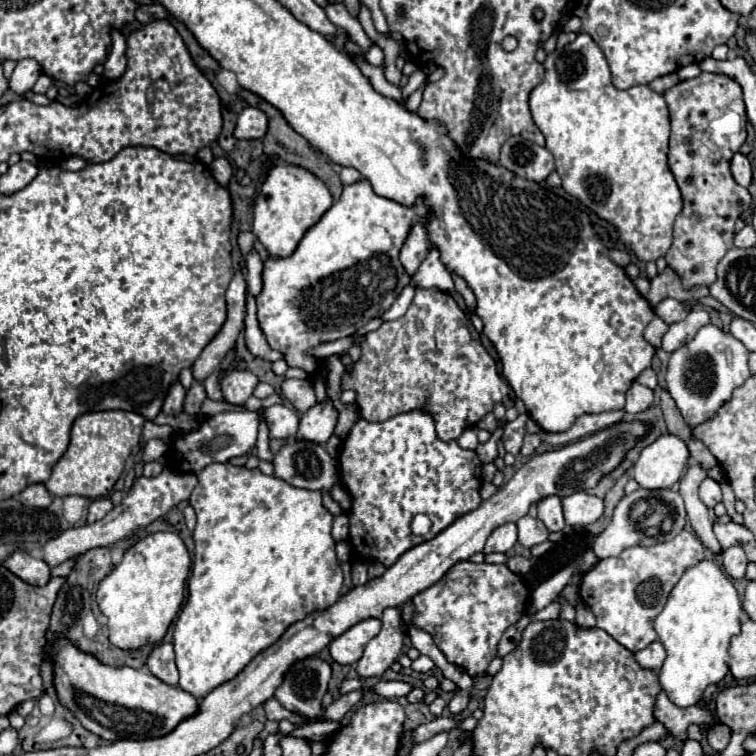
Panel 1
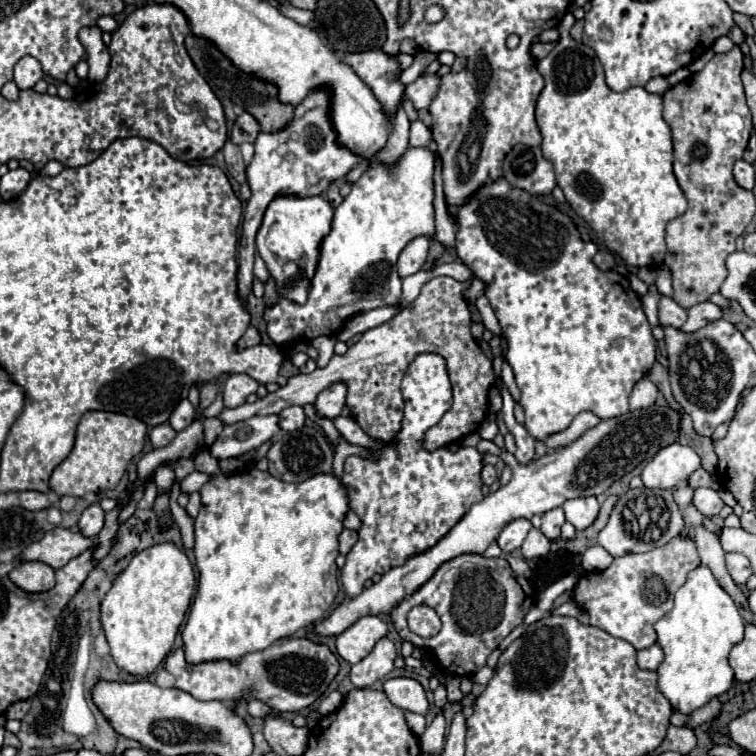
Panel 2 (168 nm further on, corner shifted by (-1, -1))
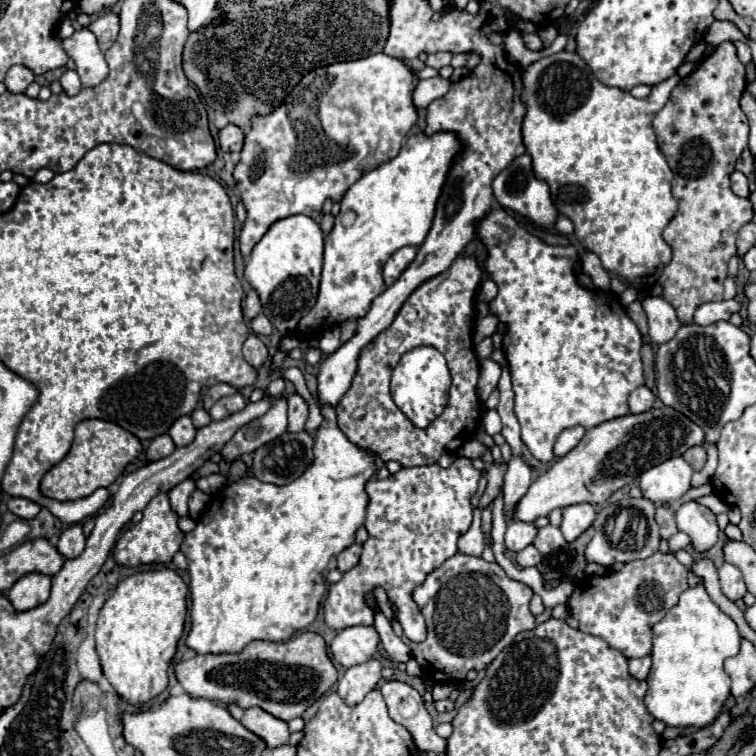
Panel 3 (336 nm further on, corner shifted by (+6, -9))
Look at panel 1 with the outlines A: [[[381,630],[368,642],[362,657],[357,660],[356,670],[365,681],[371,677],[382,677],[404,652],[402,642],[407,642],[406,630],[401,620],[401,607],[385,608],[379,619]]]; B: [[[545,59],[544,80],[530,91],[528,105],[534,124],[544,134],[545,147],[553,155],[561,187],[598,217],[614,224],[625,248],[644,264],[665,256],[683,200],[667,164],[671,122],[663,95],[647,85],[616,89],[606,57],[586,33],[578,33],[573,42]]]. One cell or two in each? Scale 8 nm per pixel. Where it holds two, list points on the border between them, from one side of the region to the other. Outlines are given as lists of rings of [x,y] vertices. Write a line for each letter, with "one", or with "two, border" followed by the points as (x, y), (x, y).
A: one
B: one

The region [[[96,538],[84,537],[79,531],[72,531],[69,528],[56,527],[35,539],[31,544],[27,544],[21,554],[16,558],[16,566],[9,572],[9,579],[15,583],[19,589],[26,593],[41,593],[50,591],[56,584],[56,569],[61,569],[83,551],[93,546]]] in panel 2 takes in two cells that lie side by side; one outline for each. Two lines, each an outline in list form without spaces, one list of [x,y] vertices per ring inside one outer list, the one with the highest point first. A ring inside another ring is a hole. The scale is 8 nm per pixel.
[[[56,527],[27,544],[16,558],[17,563],[23,561],[41,561],[53,570],[61,569],[83,551],[93,546],[96,538],[84,537],[79,531]]]
[[[41,561],[18,562],[8,575],[26,593],[50,591],[56,584],[56,570]]]

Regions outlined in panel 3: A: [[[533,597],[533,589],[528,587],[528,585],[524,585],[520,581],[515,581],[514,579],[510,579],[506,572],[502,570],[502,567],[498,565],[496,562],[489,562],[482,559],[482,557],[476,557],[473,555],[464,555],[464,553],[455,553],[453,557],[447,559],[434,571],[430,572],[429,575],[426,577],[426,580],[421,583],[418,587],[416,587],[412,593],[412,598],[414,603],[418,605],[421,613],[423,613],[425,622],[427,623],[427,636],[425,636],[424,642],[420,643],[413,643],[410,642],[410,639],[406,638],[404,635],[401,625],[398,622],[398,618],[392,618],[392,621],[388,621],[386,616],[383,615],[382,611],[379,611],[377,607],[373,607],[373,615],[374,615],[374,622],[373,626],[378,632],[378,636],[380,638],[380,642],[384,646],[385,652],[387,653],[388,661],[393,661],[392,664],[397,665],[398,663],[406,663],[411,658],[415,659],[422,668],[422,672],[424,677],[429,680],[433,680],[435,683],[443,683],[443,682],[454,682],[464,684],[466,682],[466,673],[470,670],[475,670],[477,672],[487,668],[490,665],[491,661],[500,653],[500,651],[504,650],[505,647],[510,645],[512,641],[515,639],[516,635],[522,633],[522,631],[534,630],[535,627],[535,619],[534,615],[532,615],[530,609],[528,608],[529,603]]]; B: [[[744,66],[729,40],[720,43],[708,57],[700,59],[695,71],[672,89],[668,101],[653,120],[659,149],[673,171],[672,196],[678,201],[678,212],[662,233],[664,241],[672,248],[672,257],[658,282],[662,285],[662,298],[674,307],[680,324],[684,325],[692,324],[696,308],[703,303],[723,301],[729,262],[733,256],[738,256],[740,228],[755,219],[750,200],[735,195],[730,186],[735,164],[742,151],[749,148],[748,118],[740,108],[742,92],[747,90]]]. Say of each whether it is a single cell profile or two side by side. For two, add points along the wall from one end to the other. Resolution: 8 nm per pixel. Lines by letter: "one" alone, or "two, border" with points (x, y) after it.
A: two, border (391, 621), (390, 626), (393, 632), (410, 649), (411, 657)
B: one

